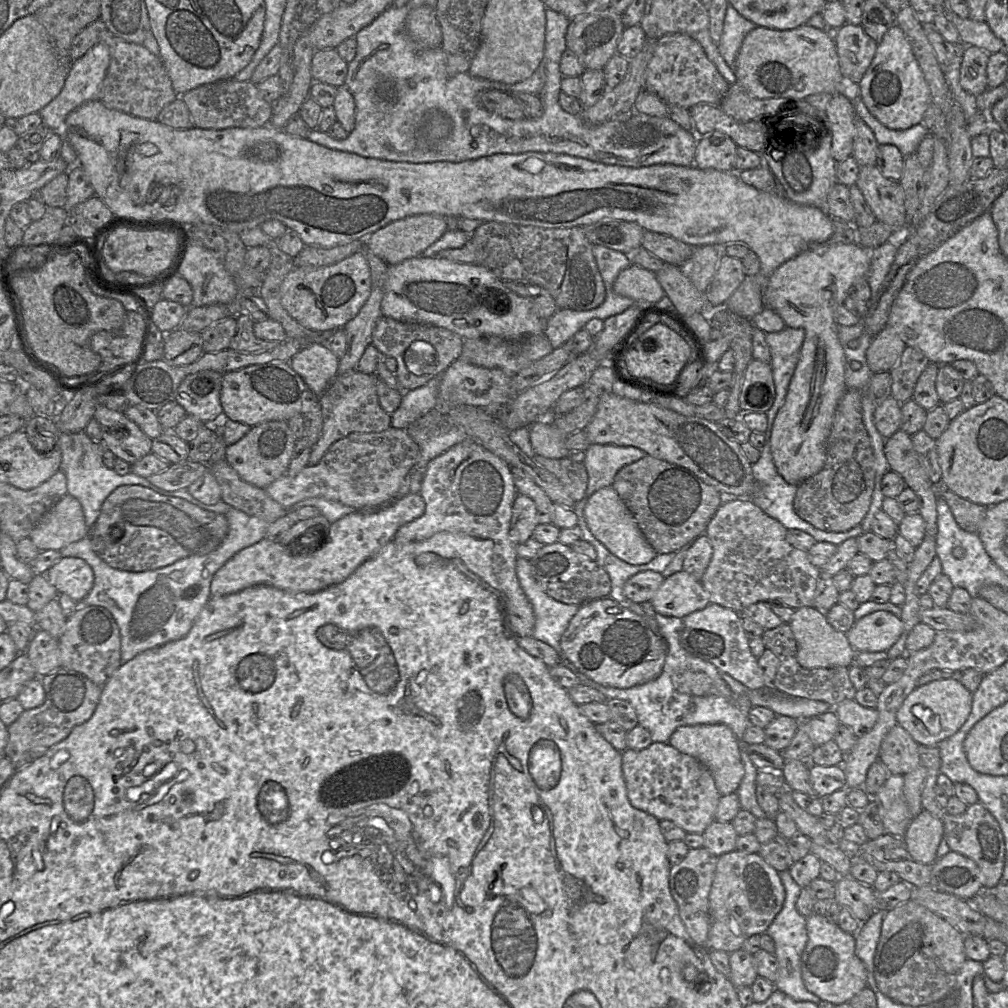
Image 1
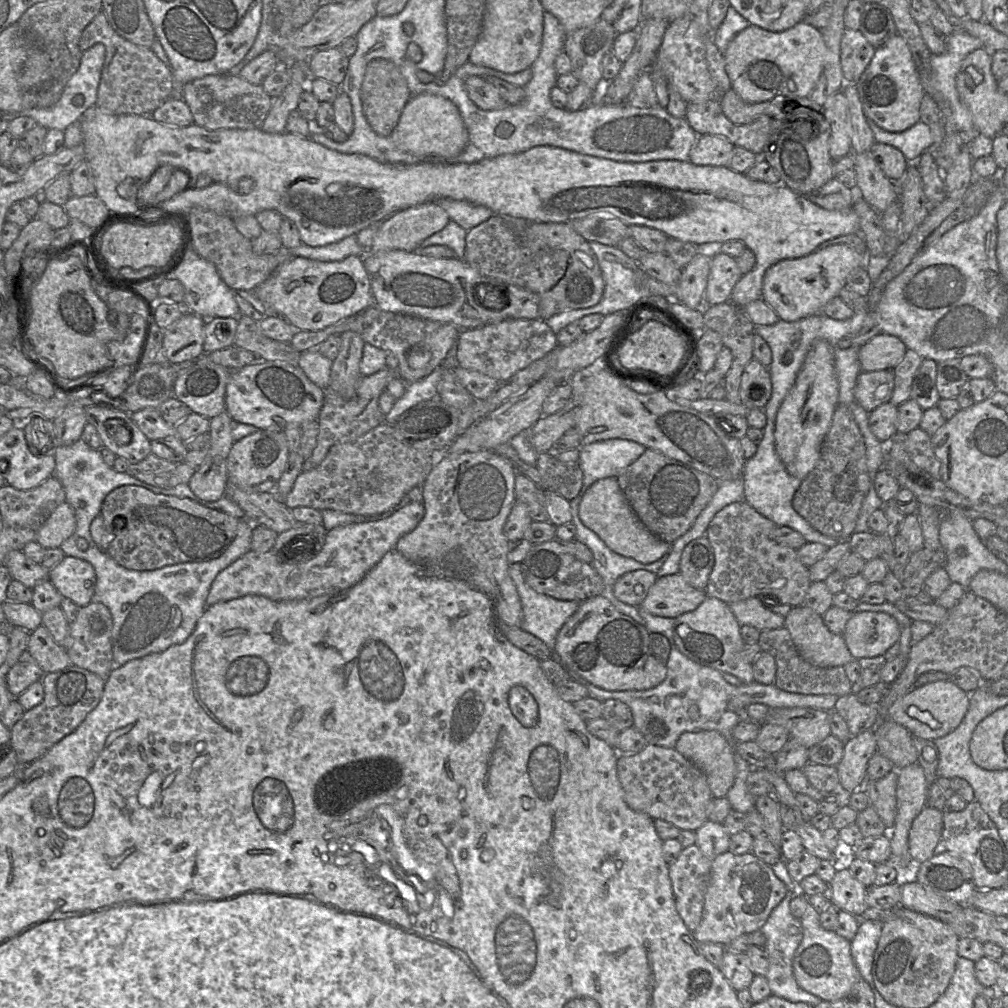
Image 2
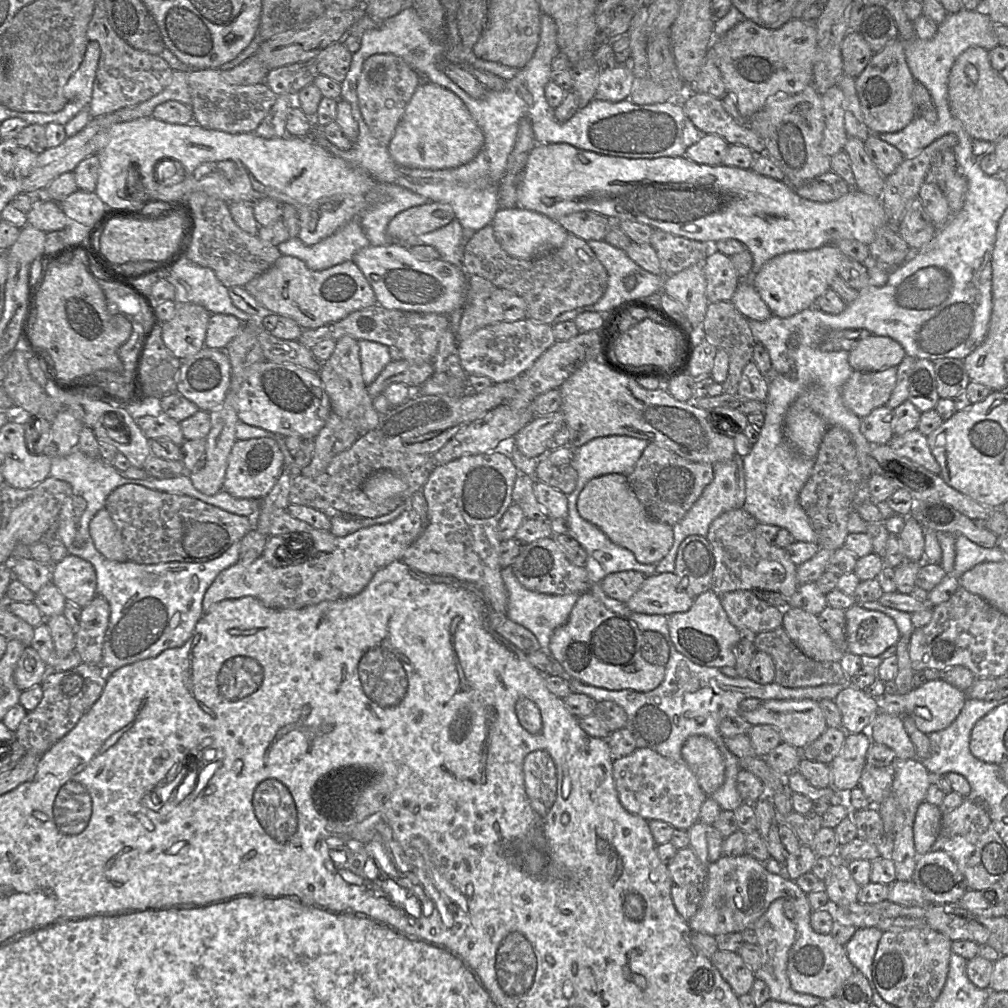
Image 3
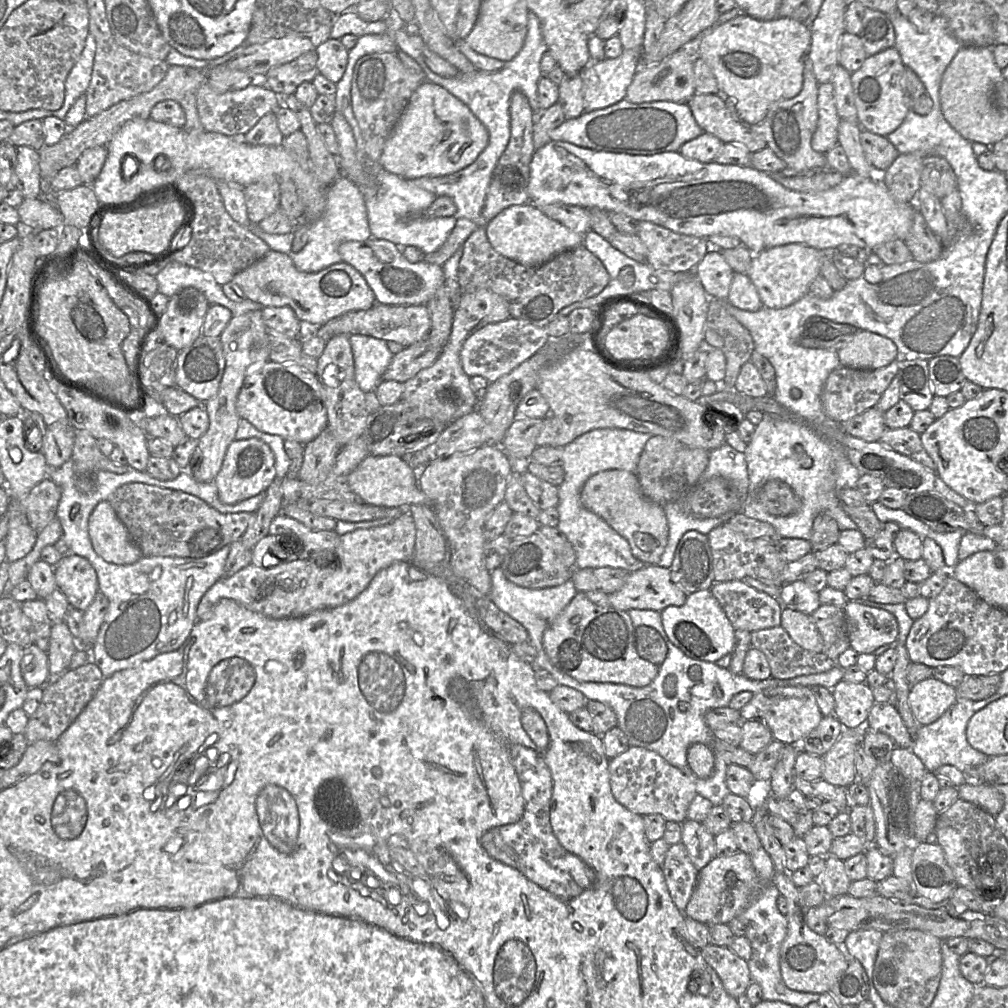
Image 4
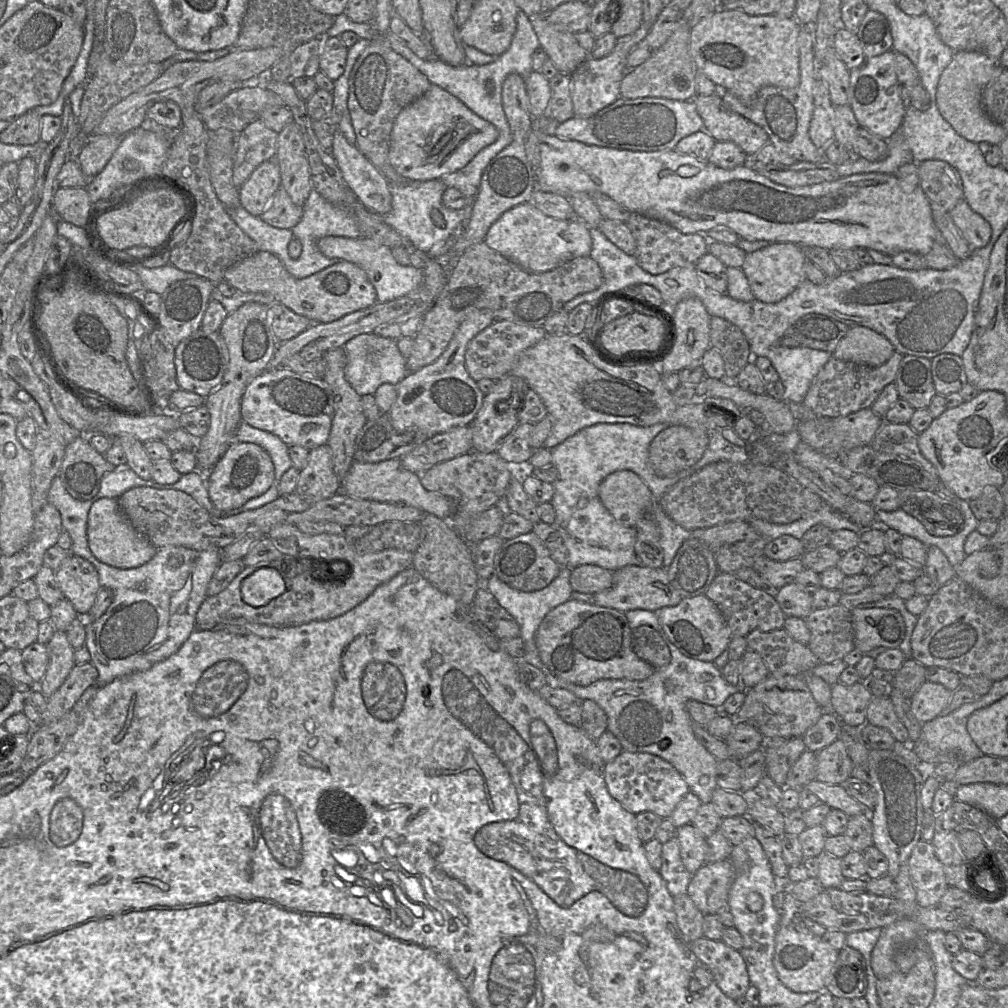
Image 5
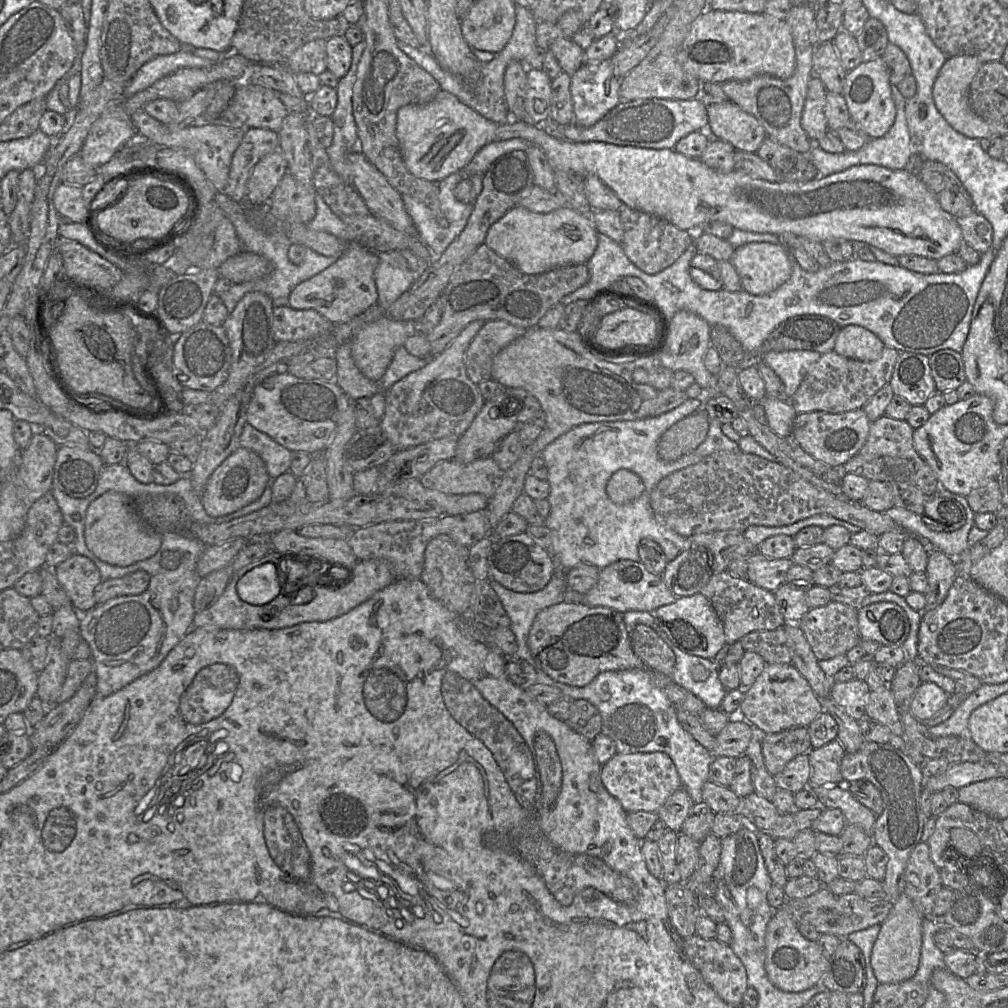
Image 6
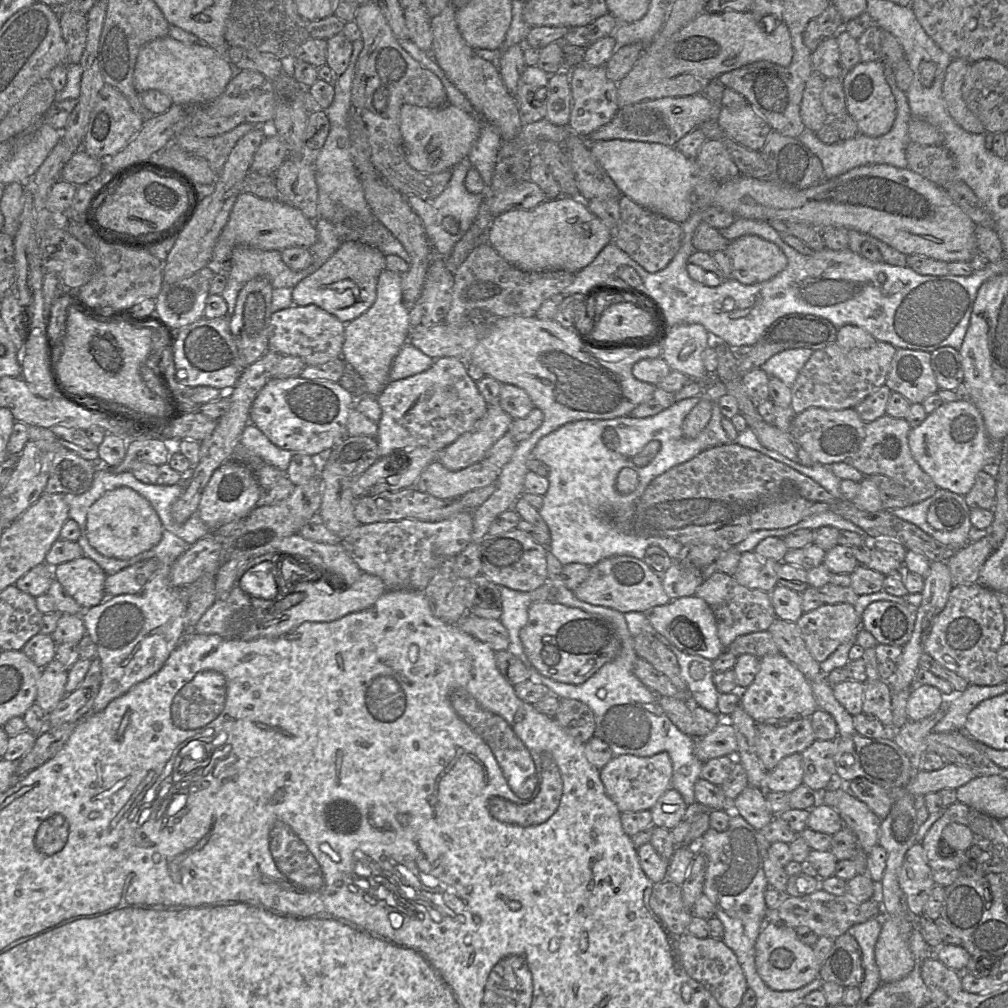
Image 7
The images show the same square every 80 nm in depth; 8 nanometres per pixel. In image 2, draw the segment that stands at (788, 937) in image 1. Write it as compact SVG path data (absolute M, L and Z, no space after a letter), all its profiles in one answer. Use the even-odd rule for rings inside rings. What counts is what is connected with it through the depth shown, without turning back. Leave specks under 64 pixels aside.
M783 859L772 865L771 868L775 875L787 886L788 894L772 911L768 920L760 929L766 937L766 943L763 949L766 952L769 961L768 972L764 977L769 983L772 995L784 998L790 1002L805 1002L815 1007L822 999L803 990L797 984L793 972L793 958L803 939L803 928L801 920L795 918L790 912L790 901L796 893L801 893L799 890L799 883L795 882L790 877L786 867L786 861Z

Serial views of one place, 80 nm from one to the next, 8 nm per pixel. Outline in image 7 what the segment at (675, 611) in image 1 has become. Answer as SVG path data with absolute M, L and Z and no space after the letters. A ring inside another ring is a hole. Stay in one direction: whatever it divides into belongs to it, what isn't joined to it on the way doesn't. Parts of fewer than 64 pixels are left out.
M625 555L612 556L591 566L588 578L573 591L573 594L583 602L612 608L623 614L643 613L672 601L663 589L662 580L645 562Z

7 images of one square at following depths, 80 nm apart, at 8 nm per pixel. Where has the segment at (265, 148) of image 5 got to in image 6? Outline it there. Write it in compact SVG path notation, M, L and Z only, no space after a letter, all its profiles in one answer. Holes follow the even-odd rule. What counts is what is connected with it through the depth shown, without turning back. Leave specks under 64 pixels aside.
M247 128L245 129L244 136L242 138L242 141L236 151L233 154L232 162L230 166L230 171L228 175L228 183L224 190L224 192L219 193L225 193L227 196L229 196L231 199L233 199L236 202L244 203L245 201L245 194L246 194L246 185L249 179L249 176L254 168L254 166L258 163L258 161L267 155L270 152L273 152L274 150L278 149L279 144L279 138L278 133L276 131L267 129L267 128Z

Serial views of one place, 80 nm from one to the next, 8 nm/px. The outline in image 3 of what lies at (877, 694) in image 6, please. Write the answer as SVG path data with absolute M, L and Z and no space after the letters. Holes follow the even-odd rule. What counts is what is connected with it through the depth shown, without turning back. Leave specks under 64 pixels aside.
M879 712L867 732L872 742L891 748L897 760L916 758L915 746L904 728L902 717Z

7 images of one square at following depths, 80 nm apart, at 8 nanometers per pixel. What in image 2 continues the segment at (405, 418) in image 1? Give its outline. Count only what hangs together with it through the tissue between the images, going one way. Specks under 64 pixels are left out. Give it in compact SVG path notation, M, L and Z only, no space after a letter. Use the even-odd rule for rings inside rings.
M439 367L424 379L407 384L404 394L395 401L390 412L385 415L385 423L393 423L398 416L410 407L436 397L442 372L443 367Z

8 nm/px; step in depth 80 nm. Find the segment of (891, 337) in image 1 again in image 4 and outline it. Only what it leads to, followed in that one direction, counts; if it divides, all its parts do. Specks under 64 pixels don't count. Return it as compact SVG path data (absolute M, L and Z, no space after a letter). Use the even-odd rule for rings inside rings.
M857 330L852 339L837 350L840 366L876 370L899 359L896 345L881 335Z

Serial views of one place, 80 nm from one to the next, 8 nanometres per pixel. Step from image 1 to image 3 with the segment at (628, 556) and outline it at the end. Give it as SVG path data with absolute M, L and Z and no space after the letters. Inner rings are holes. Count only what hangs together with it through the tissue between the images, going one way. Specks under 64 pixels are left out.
M606 474L591 479L578 497L577 509L584 520L597 526L614 544L630 550L639 563L656 565L673 545L673 527L648 515L625 475Z

